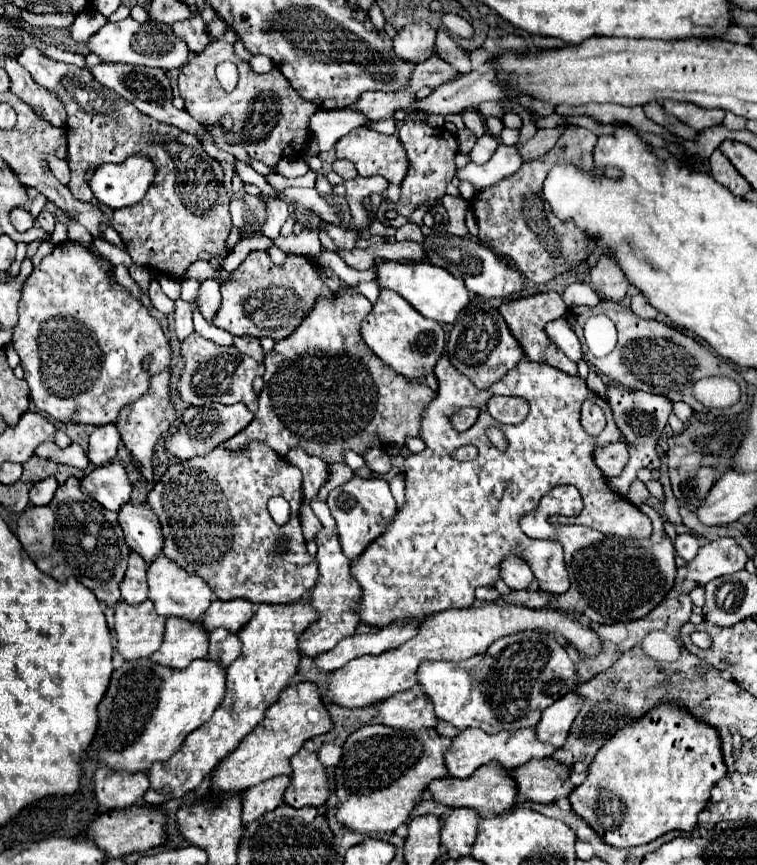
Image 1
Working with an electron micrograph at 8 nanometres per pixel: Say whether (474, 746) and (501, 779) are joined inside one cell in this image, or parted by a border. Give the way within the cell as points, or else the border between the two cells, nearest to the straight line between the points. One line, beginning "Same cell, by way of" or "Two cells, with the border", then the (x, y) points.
Two cells, with the border (449, 776), (460, 779), (468, 778), (477, 768), (492, 761), (501, 763), (505, 770), (511, 772)

